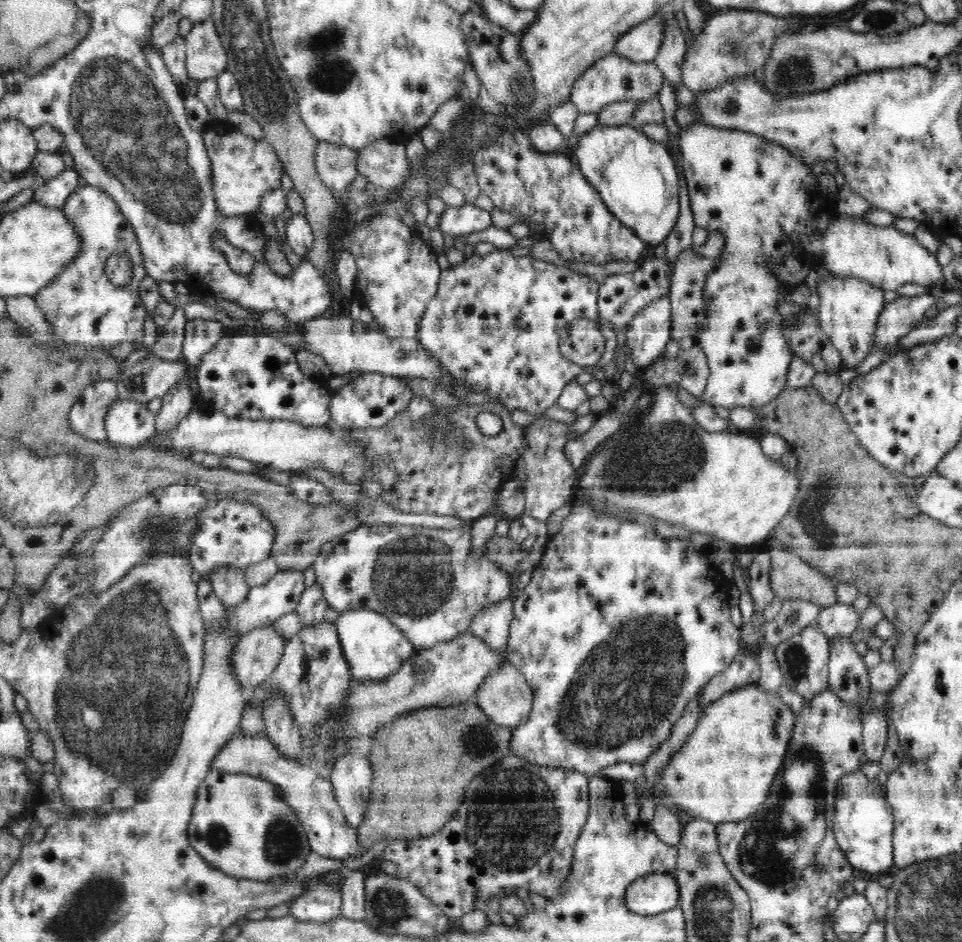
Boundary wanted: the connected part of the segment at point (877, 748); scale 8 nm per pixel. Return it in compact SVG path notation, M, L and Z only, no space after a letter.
M872 709L863 719L863 744L868 761L881 759L888 738L888 718L885 710Z

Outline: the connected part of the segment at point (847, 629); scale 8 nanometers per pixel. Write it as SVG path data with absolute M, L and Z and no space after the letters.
M837 601L829 607L822 607L815 624L824 631L828 640L838 637L852 637L856 624L860 624L862 614L854 610L851 604Z

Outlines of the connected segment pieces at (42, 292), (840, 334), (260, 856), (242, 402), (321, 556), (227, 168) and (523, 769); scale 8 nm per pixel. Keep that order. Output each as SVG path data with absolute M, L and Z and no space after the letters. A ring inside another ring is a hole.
M80 186L61 206L61 211L74 225L81 242L81 251L75 259L68 263L63 271L55 279L51 280L44 288L41 288L34 296L36 306L42 311L45 319L51 324L53 334L68 344L81 344L85 347L99 348L106 352L120 342L134 342L144 336L144 320L147 310L140 299L138 288L142 278L146 278L146 265L144 257L140 253L138 239L132 230L132 226L120 211L116 201L107 192L92 186ZM111 254L124 254L132 261L132 280L126 286L116 287L105 275L105 262Z
M829 273L818 282L818 297L815 302L819 324L828 333L832 346L840 353L843 367L855 368L862 364L870 354L878 316L887 304L884 291L860 278Z
M212 769L206 773L197 788L187 836L205 862L236 879L266 882L294 876L312 852L309 838L280 787L244 773Z
M224 335L202 357L201 363L193 372L193 385L198 400L212 403L214 411L232 418L243 420L288 420L303 422L305 425L325 425L331 420L329 402L333 392L321 382L316 382L302 374L296 361L296 350L284 344L276 336Z
M467 523L463 527L454 527L451 529L416 526L377 526L374 524L374 526L360 526L343 535L336 536L336 538L323 544L313 562L313 569L316 576L315 580L320 583L328 606L336 609L339 613L360 609L379 612L388 617L392 621L392 624L395 624L404 633L405 638L414 645L415 650L420 650L430 648L438 643L447 643L449 640L454 640L459 634L468 631L472 620L474 620L474 616L480 613L482 608L509 599L511 587L510 574L492 563L486 555L476 560L472 558L472 553L470 552L472 552L472 532L471 525Z
M206 128L201 136L211 162L212 192L220 214L256 218L266 192L274 190L275 196L280 197L284 168L274 147L266 139L254 139L236 128L225 134Z
M508 754L496 762L492 768L480 772L480 776L476 776L472 780L472 784L468 784L466 794L464 794L464 804L460 804L456 816L444 828L440 828L440 832L426 835L425 837L418 836L412 840L393 840L389 842L381 855L381 869L389 876L394 876L395 878L400 878L408 881L410 884L414 884L420 890L420 893L426 896L426 899L429 899L434 905L442 909L442 912L450 918L450 921L462 920L462 916L470 914L469 912L475 909L474 902L476 899L482 899L482 901L486 902L497 896L501 900L506 895L516 894L516 889L518 888L538 893L538 895L545 897L547 901L554 900L560 894L562 884L568 880L568 875L572 872L572 857L574 857L575 842L578 840L579 834L586 824L589 815L590 791L588 779L589 777L584 773L573 771L572 769L540 766L528 762L525 758Z

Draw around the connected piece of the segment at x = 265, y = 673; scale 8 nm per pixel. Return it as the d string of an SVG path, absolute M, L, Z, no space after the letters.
M272 624L254 627L240 636L234 644L230 665L246 694L253 688L264 687L282 660L285 643Z

